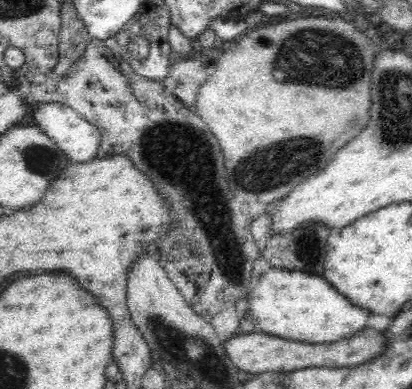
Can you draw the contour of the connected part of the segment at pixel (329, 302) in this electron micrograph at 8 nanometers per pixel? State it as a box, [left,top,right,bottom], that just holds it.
[238,267,369,344]

